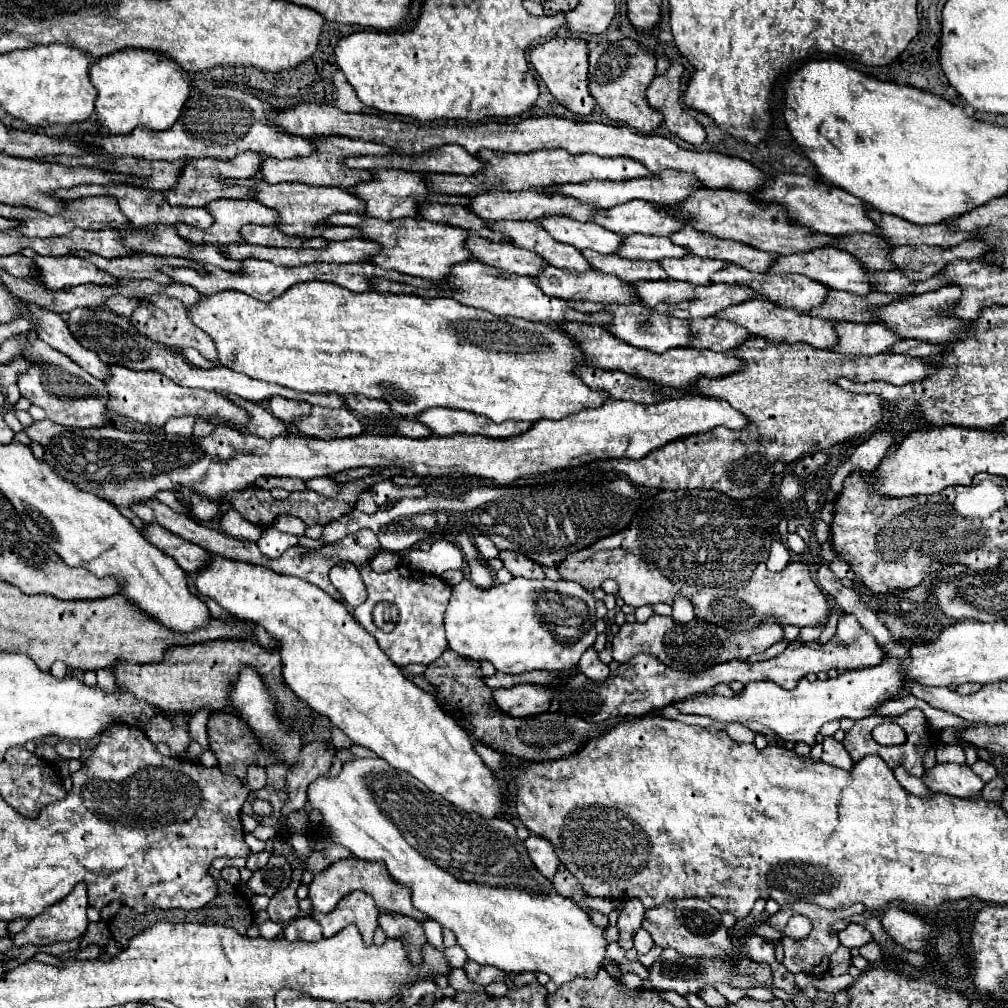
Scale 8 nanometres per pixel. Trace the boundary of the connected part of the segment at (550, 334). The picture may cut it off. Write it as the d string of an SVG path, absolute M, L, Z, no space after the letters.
M304 282L304 284L296 284L292 288L288 288L282 296L274 298L272 302L258 302L254 298L250 298L244 292L218 292L214 296L206 296L204 302L192 306L192 310L188 310L192 322L204 330L216 344L218 350L218 362L222 366L228 366L234 372L244 372L250 378L256 380L264 380L264 382L274 382L280 384L284 388L296 390L296 392L312 392L312 394L362 394L368 398L378 398L378 400L386 400L392 408L392 412L396 416L408 416L414 418L416 414L424 412L426 408L434 408L434 406L446 406L446 408L458 408L458 410L468 410L474 414L482 414L488 416L494 422L504 422L504 420L528 420L528 422L536 422L542 418L550 418L550 420L560 420L576 410L584 410L584 408L598 408L602 406L608 398L604 396L604 392L596 392L590 390L588 386L584 386L584 382L580 382L580 378L576 378L576 374L572 372L574 366L580 366L580 350L576 348L576 344L562 334L558 328L552 328L550 324L540 324L540 322L528 322L528 320L520 320L520 318L496 318L494 314L488 314L484 310L478 308L470 308L464 306L452 298L422 298L422 296L414 296L414 294L378 294L378 292L364 292L364 294L356 294L350 290L344 290L342 286L334 286L328 282Z

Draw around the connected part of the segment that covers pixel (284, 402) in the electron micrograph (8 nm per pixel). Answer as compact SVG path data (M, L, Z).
M272 396L270 398L270 412L280 418L282 422L290 422L294 416L306 416L310 412L310 404L308 402L300 402L300 400L288 400L282 396Z

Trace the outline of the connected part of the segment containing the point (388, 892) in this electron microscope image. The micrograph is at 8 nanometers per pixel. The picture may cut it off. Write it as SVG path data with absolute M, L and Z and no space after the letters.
M348 858L348 860L338 860L336 864L328 866L324 872L316 874L312 884L310 884L310 894L308 898L312 900L312 906L316 912L332 912L340 898L344 898L346 894L354 892L354 890L360 890L360 892L366 892L374 898L376 902L376 908L380 912L390 912L390 914L402 914L402 916L408 916L408 918L414 918L416 922L424 922L428 920L426 914L418 912L414 906L412 906L412 900L410 900L410 890L408 886L396 882L390 874L388 874L388 868L382 864L382 862L368 862L368 860L358 860L358 858Z

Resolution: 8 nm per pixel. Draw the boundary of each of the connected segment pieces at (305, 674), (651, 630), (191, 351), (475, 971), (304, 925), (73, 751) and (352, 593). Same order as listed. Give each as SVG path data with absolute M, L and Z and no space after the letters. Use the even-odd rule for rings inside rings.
M212 556L210 566L208 566L208 568L202 568L198 574L194 574L194 584L196 584L196 588L198 588L200 594L204 594L204 596L216 600L216 602L218 602L226 612L230 612L232 616L242 618L242 620L246 620L246 622L252 622L252 624L258 624L258 626L266 628L266 630L280 642L282 674L284 674L286 684L288 684L292 690L296 690L296 694L298 694L310 708L314 708L316 712L328 716L330 722L332 722L336 728L340 728L354 744L360 744L360 746L370 748L372 752L376 752L376 756L380 756L382 760L386 760L390 766L412 774L414 778L418 778L420 782L424 782L432 792L444 796L448 802L452 802L452 804L456 804L456 806L462 806L462 808L468 810L468 812L478 812L478 814L484 816L484 818L494 818L498 812L502 812L502 808L504 808L504 788L502 788L502 782L500 782L498 778L494 778L494 774L488 770L488 766L486 766L484 762L480 762L480 756L474 752L472 740L470 740L470 736L464 732L464 728L462 728L446 710L440 708L440 704L438 704L438 700L436 700L434 694L420 690L418 686L414 686L410 680L406 680L406 678L402 676L400 668L380 650L380 646L378 646L378 642L374 640L374 636L368 634L368 632L360 626L360 622L356 622L356 620L346 612L344 604L340 604L338 600L330 598L330 596L328 596L326 592L322 592L318 586L312 586L312 584L308 584L308 582L304 582L304 580L300 580L300 578L282 576L282 574L276 574L276 572L266 570L266 568L262 568L262 566L252 566L252 564L236 562L236 560L228 560L228 558L222 558L222 556Z
M652 614L648 618L648 622L644 622L644 624L638 624L638 622L624 624L612 640L612 654L614 654L614 660L620 664L628 662L632 656L644 652L644 654L652 654L668 668L682 670L682 672L702 672L704 668L712 668L720 662L746 660L752 654L764 652L772 642L778 640L776 632L780 632L780 638L784 638L780 624L760 624L756 630L752 630L748 634L736 634L736 632L724 630L720 626L714 626L714 624L698 620L698 618L688 624L678 624L670 616ZM766 632L770 632L770 636L766 636Z
M183 348L181 349L181 354L188 362L192 365L197 366L202 369L211 369L216 364L207 359L205 359L196 349L194 348Z
M466 960L466 964L462 966L464 972L468 974L468 978L476 984L482 984L482 986L488 986L496 980L502 980L504 978L504 972L494 968L494 966L482 966L482 964L476 964L472 960Z
M300 916L294 922L290 922L284 930L284 938L294 942L294 940L304 940L304 942L316 942L322 938L322 928L316 920L310 916Z
M56 744L56 752L60 758L64 760L72 760L72 758L80 758L80 746L78 744Z
M342 562L330 570L330 582L336 586L336 590L344 596L344 600L350 606L360 606L366 598L366 586L360 578L360 572L354 564Z

